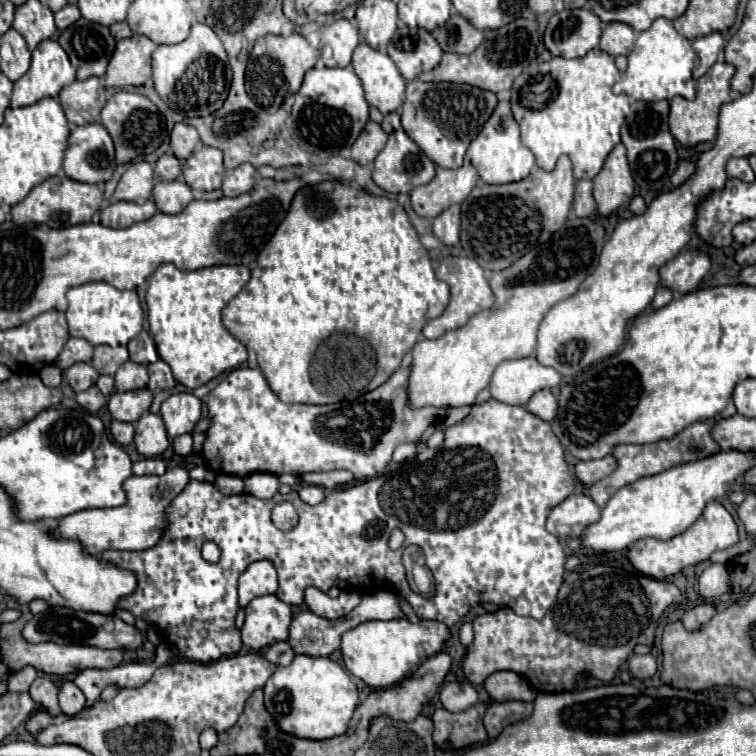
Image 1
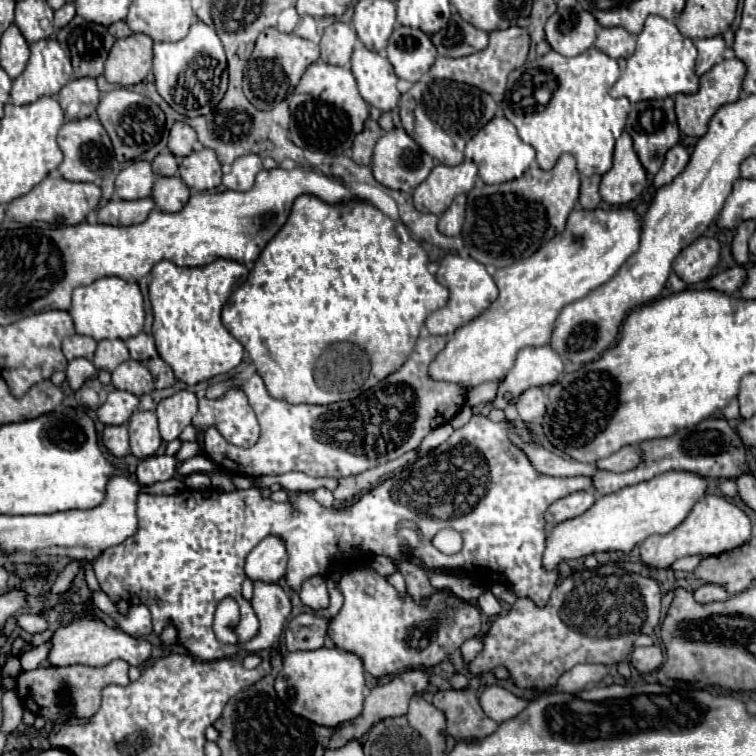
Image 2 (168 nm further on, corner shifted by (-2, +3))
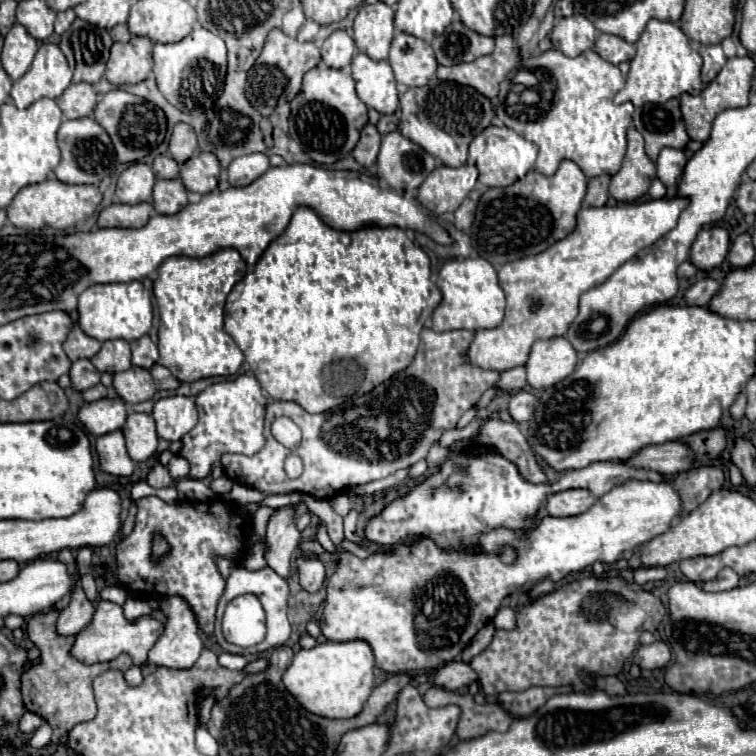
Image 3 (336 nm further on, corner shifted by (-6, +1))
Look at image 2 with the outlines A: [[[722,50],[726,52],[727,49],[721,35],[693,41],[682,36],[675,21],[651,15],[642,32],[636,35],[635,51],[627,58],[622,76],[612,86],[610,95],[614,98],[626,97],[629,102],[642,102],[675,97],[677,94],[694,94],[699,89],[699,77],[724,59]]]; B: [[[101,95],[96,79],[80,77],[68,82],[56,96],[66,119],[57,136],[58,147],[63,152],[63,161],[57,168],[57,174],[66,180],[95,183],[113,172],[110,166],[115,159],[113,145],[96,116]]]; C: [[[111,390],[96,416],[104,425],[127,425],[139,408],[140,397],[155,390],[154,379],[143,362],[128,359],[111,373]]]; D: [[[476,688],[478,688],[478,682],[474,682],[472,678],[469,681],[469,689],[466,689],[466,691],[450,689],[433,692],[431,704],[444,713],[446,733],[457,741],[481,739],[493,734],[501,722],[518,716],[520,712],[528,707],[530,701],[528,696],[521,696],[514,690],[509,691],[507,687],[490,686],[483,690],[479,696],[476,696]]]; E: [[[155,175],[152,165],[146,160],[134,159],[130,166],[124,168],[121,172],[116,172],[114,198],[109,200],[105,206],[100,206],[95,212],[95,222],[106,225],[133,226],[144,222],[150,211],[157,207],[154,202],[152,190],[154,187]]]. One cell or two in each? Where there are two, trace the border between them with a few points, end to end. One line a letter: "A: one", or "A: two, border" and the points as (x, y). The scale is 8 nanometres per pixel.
A: two, border (693, 41), (696, 51), (693, 68), (699, 76)
B: two, border (95, 115), (90, 114), (87, 117), (66, 120)
C: two, border (111, 388), (129, 391), (139, 397)
D: two, border (479, 696), (478, 700), (481, 709), (499, 724)
E: two, border (150, 197), (137, 199), (114, 198)

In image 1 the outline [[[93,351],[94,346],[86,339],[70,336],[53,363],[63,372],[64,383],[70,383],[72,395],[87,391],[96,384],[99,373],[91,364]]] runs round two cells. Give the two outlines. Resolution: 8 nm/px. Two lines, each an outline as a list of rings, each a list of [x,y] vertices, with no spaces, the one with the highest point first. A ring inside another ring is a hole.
[[[70,336],[68,342],[64,344],[60,355],[53,364],[56,365],[56,367],[59,367],[63,372],[72,367],[74,363],[91,363],[93,351],[94,346],[86,341],[86,339]]]
[[[78,362],[72,367],[63,371],[64,383],[70,383],[72,387],[72,395],[87,391],[89,387],[96,384],[99,373],[91,363]]]

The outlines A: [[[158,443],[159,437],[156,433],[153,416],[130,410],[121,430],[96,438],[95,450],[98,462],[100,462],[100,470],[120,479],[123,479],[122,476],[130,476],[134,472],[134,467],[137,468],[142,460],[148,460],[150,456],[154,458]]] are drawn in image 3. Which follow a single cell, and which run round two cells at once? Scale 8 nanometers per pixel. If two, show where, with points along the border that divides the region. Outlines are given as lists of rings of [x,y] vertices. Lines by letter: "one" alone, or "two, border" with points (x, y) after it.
A: two, border (121, 430), (127, 454), (137, 464)

